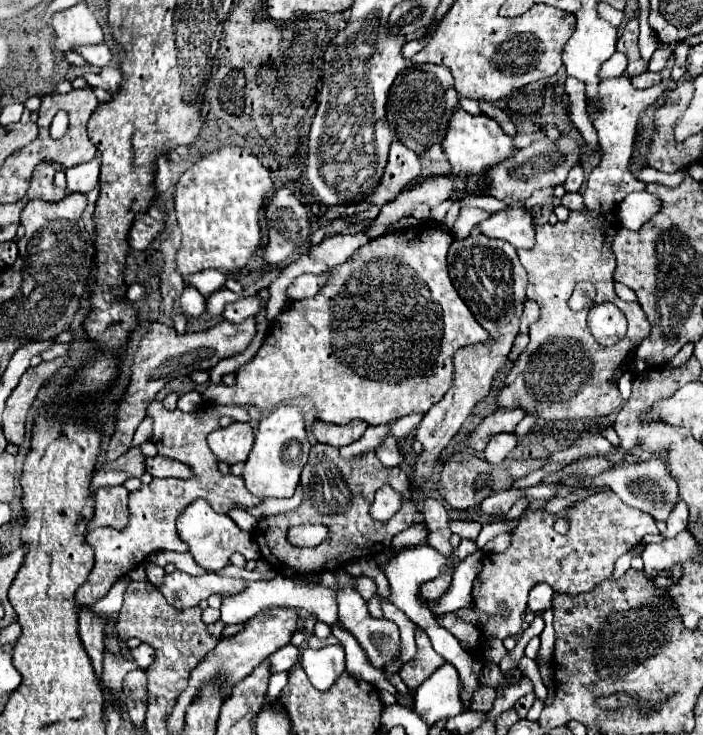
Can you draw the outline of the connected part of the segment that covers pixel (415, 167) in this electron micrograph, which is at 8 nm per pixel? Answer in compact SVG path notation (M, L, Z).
M393 141L389 149L389 161L385 165L383 177L375 191L371 191L363 201L359 201L353 215L369 211L371 205L385 205L389 199L397 197L407 185L411 185L421 173L421 161L417 153L407 149L401 141Z

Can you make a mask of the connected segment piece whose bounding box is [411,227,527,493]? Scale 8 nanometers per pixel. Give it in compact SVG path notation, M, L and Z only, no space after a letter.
M473 227L471 235L461 241L453 241L449 255L449 277L465 301L465 305L475 315L477 323L487 329L491 335L491 341L477 343L471 347L463 347L455 353L455 379L451 385L451 391L435 403L423 417L423 421L417 427L415 439L423 445L423 451L415 457L413 465L413 481L411 481L411 493L419 493L427 479L433 473L435 463L439 461L441 451L449 445L453 435L459 431L475 403L485 399L491 391L493 377L507 365L507 353L519 335L519 315L523 313L525 303L525 287L527 287L527 273L523 265L519 263L517 251L507 241L489 239L483 237L479 227Z

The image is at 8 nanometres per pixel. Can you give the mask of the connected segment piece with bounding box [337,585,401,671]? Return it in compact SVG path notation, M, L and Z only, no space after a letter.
M349 585L345 587L345 591L337 593L337 603L339 603L339 623L343 629L347 629L363 647L369 663L375 669L385 669L389 661L397 661L401 655L401 637L399 637L399 627L395 623L389 623L387 619L373 619L367 611L367 605L363 601L363 597L353 591Z

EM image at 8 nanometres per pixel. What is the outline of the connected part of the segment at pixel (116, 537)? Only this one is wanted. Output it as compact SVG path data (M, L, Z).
M153 401L149 403L149 415L153 417L153 437L151 441L157 447L158 455L182 462L189 466L193 471L193 477L189 479L153 479L149 485L143 485L137 491L129 493L129 525L123 531L103 527L103 529L93 529L87 533L87 543L95 549L95 567L89 573L87 581L83 587L77 591L77 603L79 605L93 605L101 597L107 595L111 585L121 579L123 575L129 573L129 569L135 569L145 561L145 557L169 549L169 551L179 551L185 553L189 551L187 543L183 543L177 535L175 521L183 513L183 509L193 503L195 499L205 499L211 503L213 511L217 513L227 513L233 507L255 507L263 499L257 499L251 495L243 483L241 477L235 475L223 475L217 467L217 459L207 447L207 435L215 429L219 429L219 417L229 415L235 421L249 421L249 413L241 407L227 407L227 405L211 405L205 403L199 411L195 413L183 413L179 409L167 411L163 403Z

